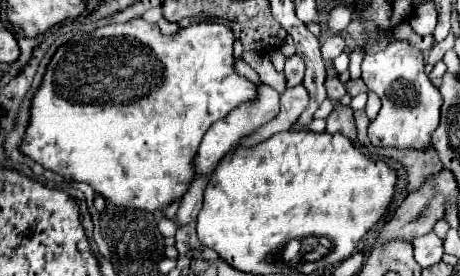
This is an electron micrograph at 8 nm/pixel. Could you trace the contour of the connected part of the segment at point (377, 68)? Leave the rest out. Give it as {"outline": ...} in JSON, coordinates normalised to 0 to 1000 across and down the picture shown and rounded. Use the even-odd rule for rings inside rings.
{"outline":[[[857,149],[839,178],[791,207],[791,221],[787,221],[787,286],[800,308],[800,322],[813,330],[826,351],[826,366],[830,366],[830,395],[826,395],[822,424],[800,460],[804,511],[813,525],[830,525],[830,533],[848,533],[848,525],[874,533],[874,540],[883,540],[883,533],[900,533],[900,540],[930,533],[935,525],[935,482],[952,460],[952,438],[957,438],[961,344],[939,308],[939,293],[930,286],[930,272],[922,257],[917,185],[896,170],[887,149]]]}

